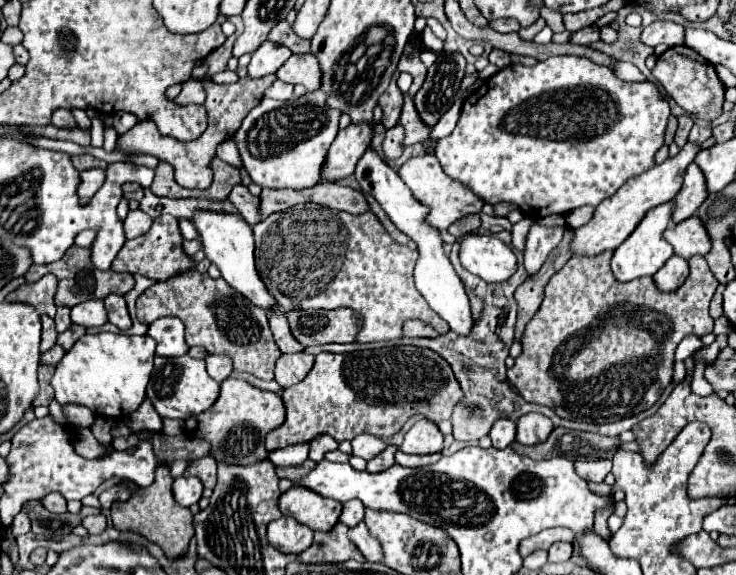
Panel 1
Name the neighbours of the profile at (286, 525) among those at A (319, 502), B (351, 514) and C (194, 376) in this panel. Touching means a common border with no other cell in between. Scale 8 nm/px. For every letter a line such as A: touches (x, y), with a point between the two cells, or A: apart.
A: touches (299, 522)
B: apart
C: apart

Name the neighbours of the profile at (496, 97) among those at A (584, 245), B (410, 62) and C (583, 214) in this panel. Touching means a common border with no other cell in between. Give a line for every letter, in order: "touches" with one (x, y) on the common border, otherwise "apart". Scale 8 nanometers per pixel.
A: touches (622, 185)
B: apart
C: touches (580, 207)

